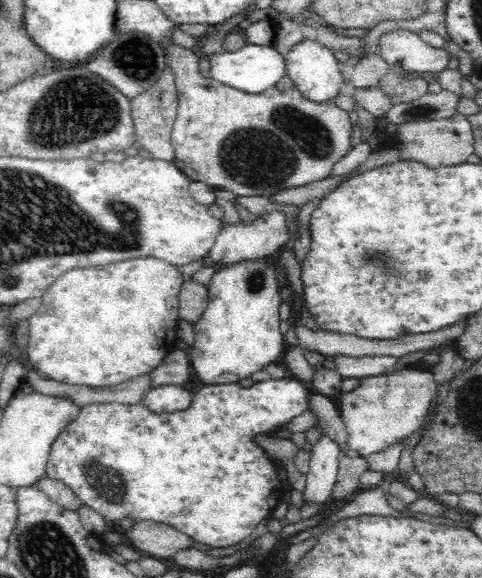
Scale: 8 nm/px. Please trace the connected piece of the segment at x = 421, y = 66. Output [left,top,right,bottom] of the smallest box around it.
[378,28,451,73]

